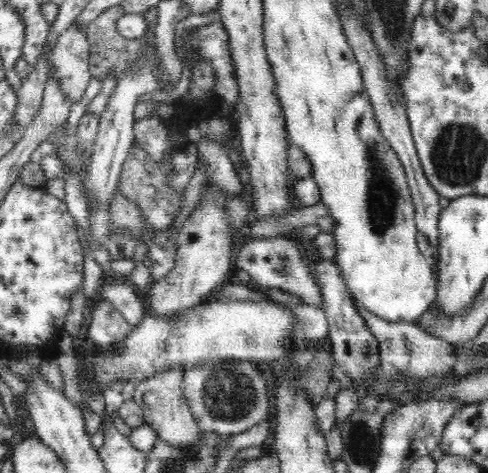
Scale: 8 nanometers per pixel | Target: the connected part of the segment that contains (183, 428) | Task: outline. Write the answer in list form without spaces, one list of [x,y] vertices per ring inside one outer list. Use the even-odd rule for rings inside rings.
[[[171,366],[157,372],[151,377],[145,378],[136,384],[133,399],[143,410],[143,416],[147,425],[157,433],[159,439],[174,447],[193,447],[203,439],[203,431],[197,426],[197,422],[192,415],[189,407],[189,401],[184,395],[183,373],[186,369],[181,366]],[[145,393],[155,393],[156,403],[153,407],[145,405]]]

